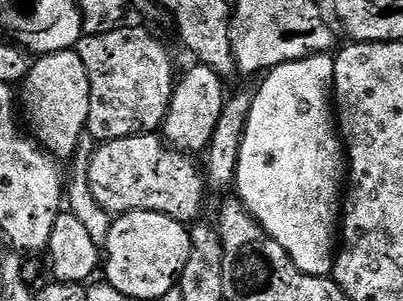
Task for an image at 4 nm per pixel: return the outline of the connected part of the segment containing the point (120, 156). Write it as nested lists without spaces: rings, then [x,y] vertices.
[[[156,132],[106,141],[96,148],[89,161],[89,193],[99,208],[112,215],[155,211],[182,223],[201,217],[207,196],[206,176],[190,154],[170,147]]]

